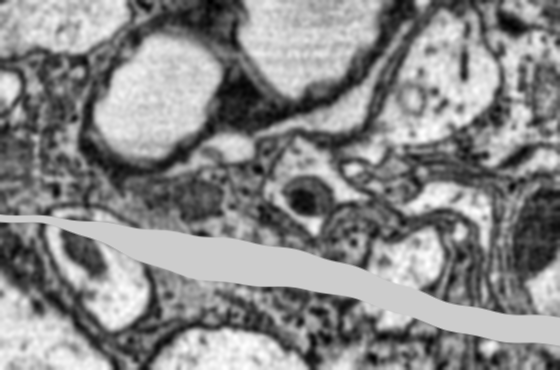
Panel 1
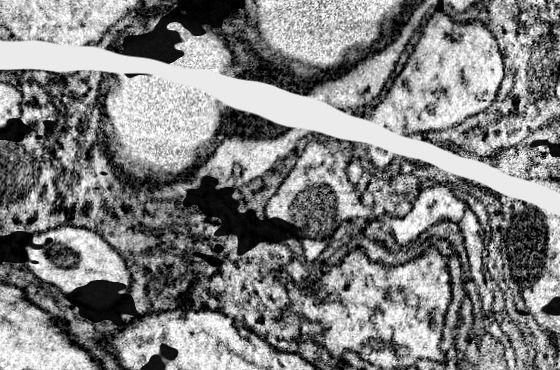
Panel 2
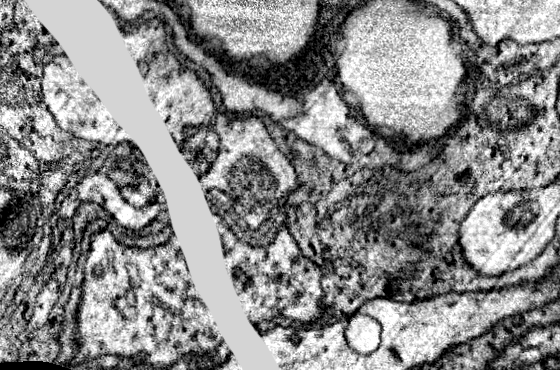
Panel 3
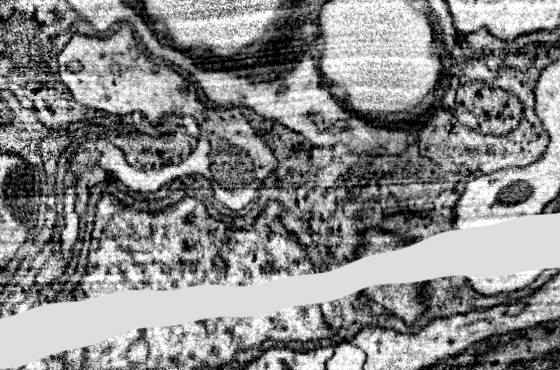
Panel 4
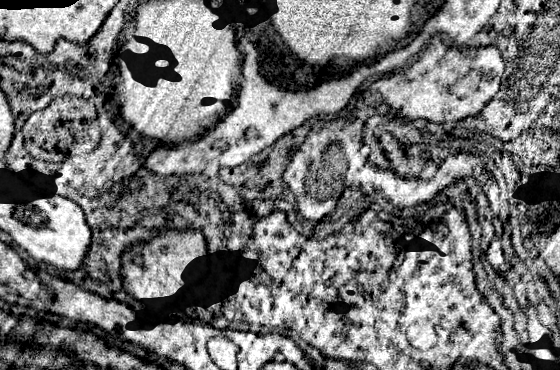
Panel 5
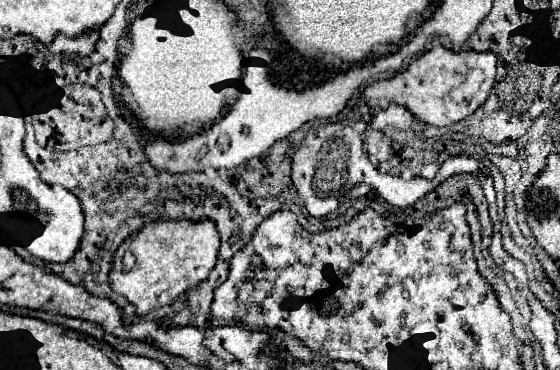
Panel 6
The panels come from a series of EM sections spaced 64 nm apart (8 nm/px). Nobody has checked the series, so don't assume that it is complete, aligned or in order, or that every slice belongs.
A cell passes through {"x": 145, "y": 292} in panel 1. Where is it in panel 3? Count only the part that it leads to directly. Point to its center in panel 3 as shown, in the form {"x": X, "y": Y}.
{"x": 502, "y": 232}

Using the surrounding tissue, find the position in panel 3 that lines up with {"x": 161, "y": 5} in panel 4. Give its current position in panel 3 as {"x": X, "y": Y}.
{"x": 189, "y": 0}

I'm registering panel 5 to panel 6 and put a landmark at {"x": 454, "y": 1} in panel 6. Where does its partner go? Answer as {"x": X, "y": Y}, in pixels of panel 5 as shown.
{"x": 459, "y": 0}

